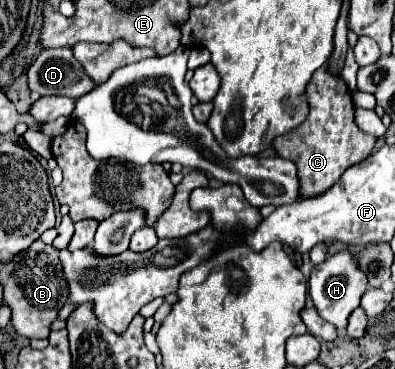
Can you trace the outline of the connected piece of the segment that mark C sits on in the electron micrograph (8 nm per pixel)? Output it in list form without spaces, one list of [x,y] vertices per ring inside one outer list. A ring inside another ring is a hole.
[[[321,66],[313,74],[305,96],[309,102],[307,120],[293,132],[281,134],[273,140],[277,154],[295,162],[297,166],[297,176],[301,182],[299,198],[319,196],[325,190],[329,190],[349,166],[363,162],[373,152],[373,146],[377,142],[375,136],[361,132],[355,124],[355,106],[351,92],[343,78],[331,74],[327,66]]]

